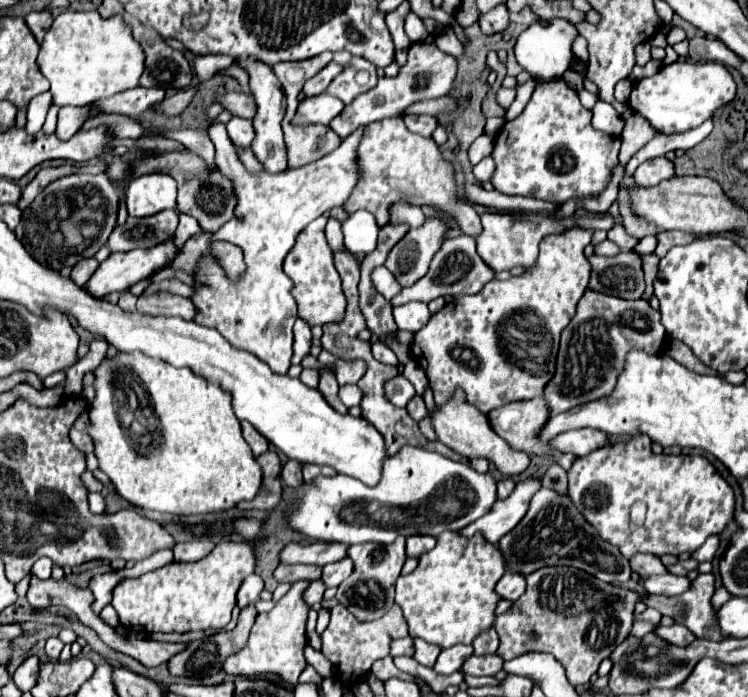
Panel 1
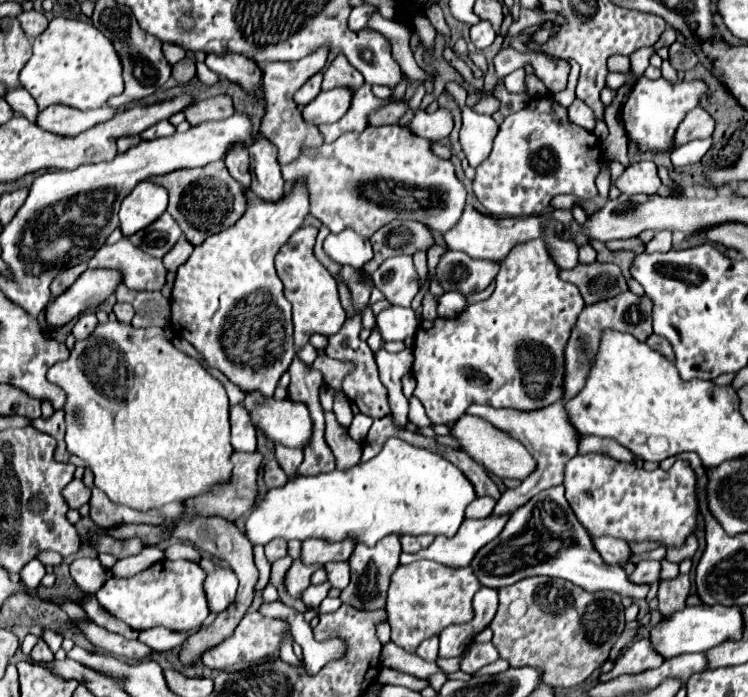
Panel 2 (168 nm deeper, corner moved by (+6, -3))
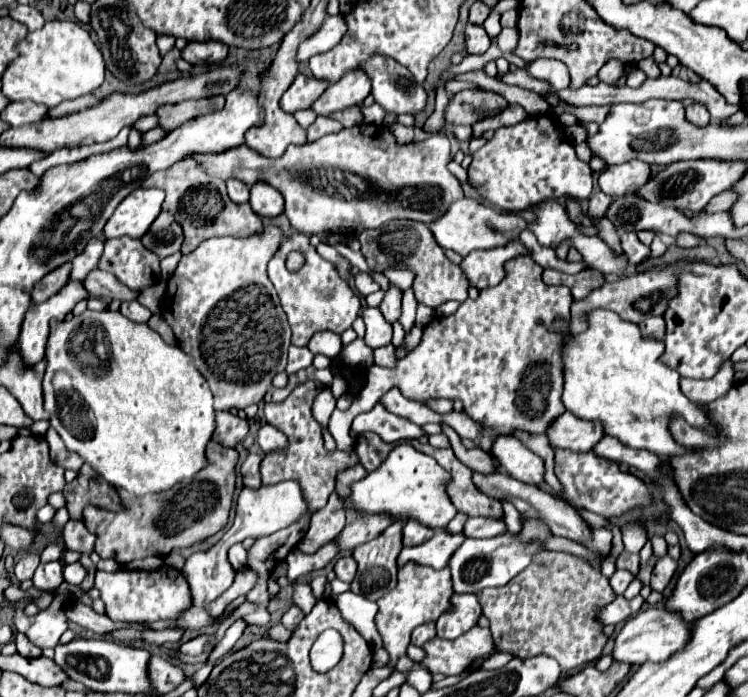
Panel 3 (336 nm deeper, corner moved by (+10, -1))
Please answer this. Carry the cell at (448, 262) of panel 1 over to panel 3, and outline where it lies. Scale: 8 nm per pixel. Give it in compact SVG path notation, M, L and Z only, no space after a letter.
M512 239L502 247L494 247L488 251L472 251L462 261L462 269L468 275L472 287L484 289L484 287L498 285L506 275L504 265L510 259L516 259L522 255L530 255L530 251L522 245L520 239Z

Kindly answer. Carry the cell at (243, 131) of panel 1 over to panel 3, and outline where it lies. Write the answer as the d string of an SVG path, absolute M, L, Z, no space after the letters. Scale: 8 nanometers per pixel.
M228 181L228 197L236 203L236 205L242 205L242 203L248 203L248 197L250 197L250 189L242 183L242 181Z

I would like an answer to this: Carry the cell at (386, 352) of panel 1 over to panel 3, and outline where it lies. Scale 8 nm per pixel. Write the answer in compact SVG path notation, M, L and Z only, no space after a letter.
M380 403L372 411L360 413L352 421L352 431L356 431L358 435L376 433L386 443L396 443L398 439L420 439L420 437L428 435L428 433L424 433L422 427L410 423L408 419L388 413Z

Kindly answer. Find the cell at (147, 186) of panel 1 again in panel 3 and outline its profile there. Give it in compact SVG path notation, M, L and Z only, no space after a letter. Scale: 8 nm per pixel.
M136 189L132 191L112 213L104 227L108 239L114 237L136 237L140 239L158 217L164 201L162 189Z

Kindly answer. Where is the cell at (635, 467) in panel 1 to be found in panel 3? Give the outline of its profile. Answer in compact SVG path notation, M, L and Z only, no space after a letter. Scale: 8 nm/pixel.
M554 449L554 473L564 487L564 495L578 507L584 507L602 517L618 517L632 507L650 505L650 483L620 471L618 463L596 455L594 451L576 453L570 449Z

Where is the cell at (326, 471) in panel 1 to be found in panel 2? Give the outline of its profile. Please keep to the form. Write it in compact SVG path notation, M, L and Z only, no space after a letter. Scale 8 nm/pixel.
M276 447L276 459L278 459L280 467L286 471L286 475L290 479L298 477L298 467L304 459L304 455L300 451L292 451L288 447Z

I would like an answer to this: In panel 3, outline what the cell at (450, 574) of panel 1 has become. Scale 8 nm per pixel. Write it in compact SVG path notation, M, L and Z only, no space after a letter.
M404 565L398 571L398 585L378 599L376 627L382 635L384 649L390 653L390 667L396 665L400 655L406 655L406 647L410 643L410 633L428 621L436 621L444 609L448 609L448 601L452 597L452 579L448 577L448 567L436 571L422 565Z

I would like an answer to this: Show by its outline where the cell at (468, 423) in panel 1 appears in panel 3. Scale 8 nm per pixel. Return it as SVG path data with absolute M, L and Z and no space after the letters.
M500 437L492 447L494 457L506 473L512 473L518 481L540 485L544 481L544 461L524 447L516 437Z

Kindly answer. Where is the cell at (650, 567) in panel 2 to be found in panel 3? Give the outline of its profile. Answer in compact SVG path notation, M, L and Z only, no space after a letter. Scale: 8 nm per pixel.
M616 571L616 573L610 577L610 585L612 585L612 589L614 589L616 595L622 595L632 579L634 579L632 573L628 573L628 571Z

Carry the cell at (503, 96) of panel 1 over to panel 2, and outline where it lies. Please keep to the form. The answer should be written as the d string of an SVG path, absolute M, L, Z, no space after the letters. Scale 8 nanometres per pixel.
M486 95L472 109L476 113L482 113L482 115L492 115L494 111L498 111L498 107L500 107L500 101L496 97L492 97L492 95Z

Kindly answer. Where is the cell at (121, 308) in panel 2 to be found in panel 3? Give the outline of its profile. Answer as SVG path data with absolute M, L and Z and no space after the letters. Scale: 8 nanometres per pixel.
M124 301L120 313L134 323L146 323L152 317L152 313L146 307L142 307L138 301Z

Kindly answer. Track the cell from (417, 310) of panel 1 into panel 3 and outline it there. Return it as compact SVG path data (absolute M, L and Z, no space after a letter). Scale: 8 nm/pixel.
M366 307L362 311L362 319L366 325L366 335L364 335L364 343L372 349L376 347L384 347L390 343L392 339L392 325L388 325L380 313L380 309L376 307Z

